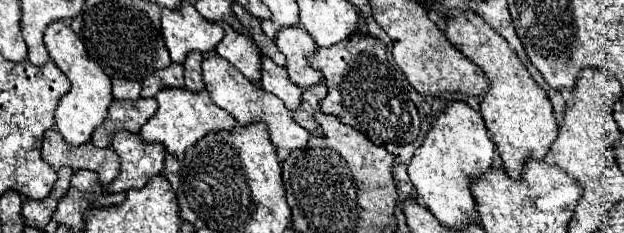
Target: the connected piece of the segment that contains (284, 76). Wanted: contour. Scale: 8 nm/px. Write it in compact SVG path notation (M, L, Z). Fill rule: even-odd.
M262 55L262 77L260 83L266 91L274 93L276 97L280 97L284 101L284 105L294 111L300 107L300 99L302 99L302 89L296 87L290 79L284 67L276 65L270 57Z

